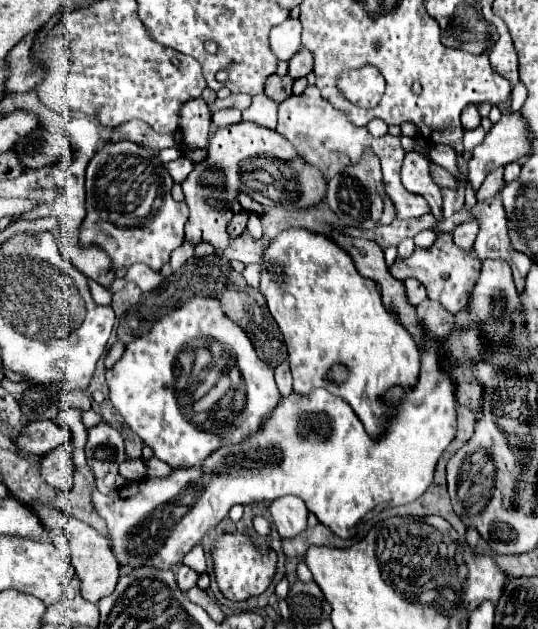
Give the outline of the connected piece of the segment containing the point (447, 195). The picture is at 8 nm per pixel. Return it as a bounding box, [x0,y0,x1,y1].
[442,184,464,218]

